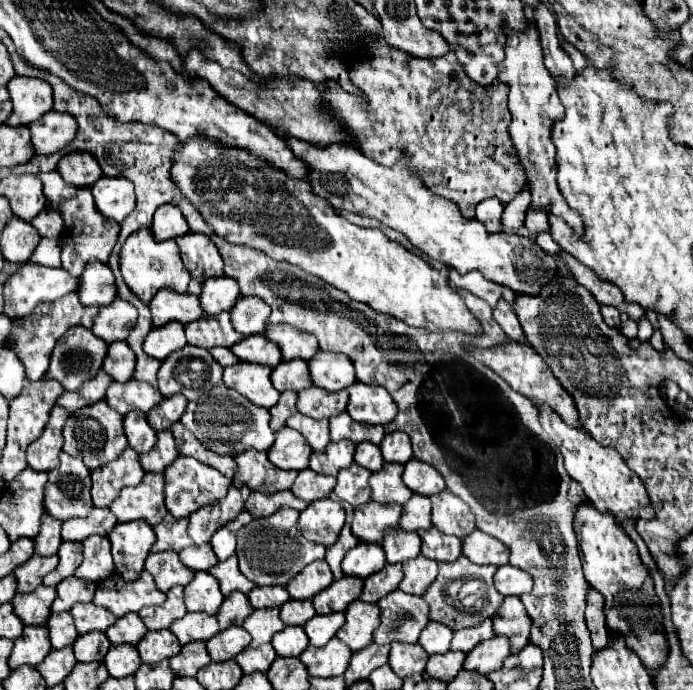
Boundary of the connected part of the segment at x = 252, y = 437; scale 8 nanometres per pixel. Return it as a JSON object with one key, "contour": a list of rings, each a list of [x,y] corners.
{"contour":[[[219,384],[215,386],[215,390],[203,394],[203,398],[189,402],[181,422],[195,434],[195,438],[205,448],[225,456],[235,456],[251,448],[267,452],[275,440],[273,430],[269,428],[269,410],[263,410],[253,402],[247,402],[247,398],[243,398],[237,390],[227,388],[225,384]]]}

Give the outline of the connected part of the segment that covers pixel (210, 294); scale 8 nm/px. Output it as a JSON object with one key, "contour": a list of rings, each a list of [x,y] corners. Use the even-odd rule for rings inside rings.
{"contour":[[[221,276],[221,278],[209,278],[207,282],[203,282],[199,300],[201,300],[205,314],[215,316],[223,310],[231,310],[231,306],[237,302],[239,294],[241,292],[239,292],[237,282],[233,278]]]}

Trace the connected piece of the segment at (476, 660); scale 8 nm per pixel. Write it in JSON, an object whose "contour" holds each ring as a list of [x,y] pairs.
{"contour":[[[503,636],[491,638],[491,642],[479,642],[475,650],[471,650],[463,662],[463,668],[479,672],[479,674],[489,674],[497,668],[501,668],[503,660],[511,654],[509,642]]]}

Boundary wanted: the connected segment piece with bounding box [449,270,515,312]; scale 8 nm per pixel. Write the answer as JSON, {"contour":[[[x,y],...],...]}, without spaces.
{"contour":[[[449,270],[449,280],[451,280],[451,284],[455,284],[455,288],[469,290],[471,294],[483,298],[493,308],[495,308],[495,302],[499,302],[503,298],[503,300],[507,300],[511,304],[511,308],[515,312],[515,294],[513,294],[513,290],[485,280],[479,272],[469,272],[469,274],[461,276],[455,270]]]}

